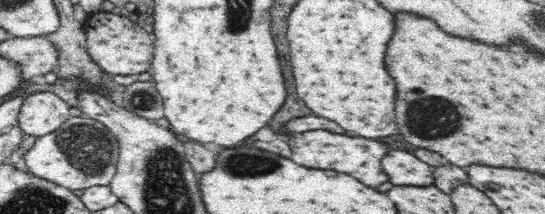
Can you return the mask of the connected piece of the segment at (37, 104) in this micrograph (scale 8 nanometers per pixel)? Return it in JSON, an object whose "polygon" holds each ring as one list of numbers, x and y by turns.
{"polygon":[[50,92,34,93,23,101,20,108,17,117,20,129,35,138,52,133,69,120,70,108]]}

